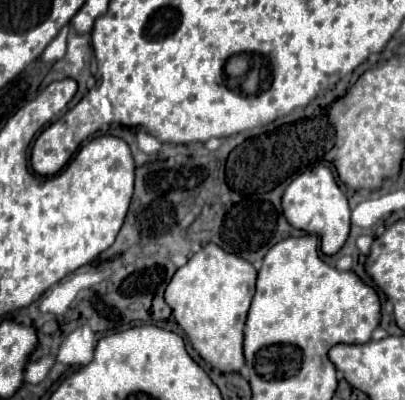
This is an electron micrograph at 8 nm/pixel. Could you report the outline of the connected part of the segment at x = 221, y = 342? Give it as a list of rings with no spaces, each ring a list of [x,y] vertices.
[[[207,243],[177,269],[165,289],[165,303],[173,309],[175,321],[187,333],[193,349],[223,373],[237,373],[245,363],[243,325],[255,293],[255,277],[257,271],[249,261]]]

